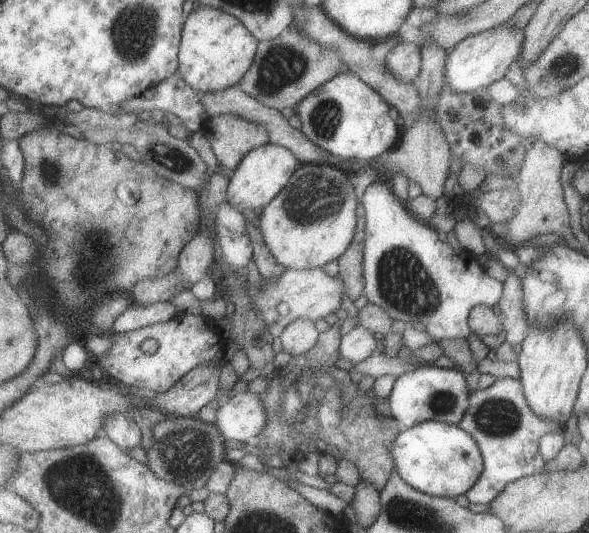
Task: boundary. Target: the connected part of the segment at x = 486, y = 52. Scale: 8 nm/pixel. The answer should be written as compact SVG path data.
M501 25L463 38L447 53L443 66L445 80L442 88L463 94L486 88L492 82L503 79L511 62L517 58L519 50L522 50L521 42L523 42L523 29Z

